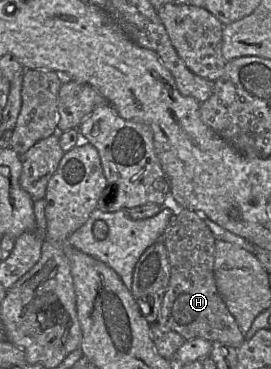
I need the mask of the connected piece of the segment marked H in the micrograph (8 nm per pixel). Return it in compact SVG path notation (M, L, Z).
M177 208L164 232L163 242L168 251L170 280L156 322L179 333L185 340L203 338L238 348L245 337L217 290L214 274L216 238L205 223L204 217L189 209Z

